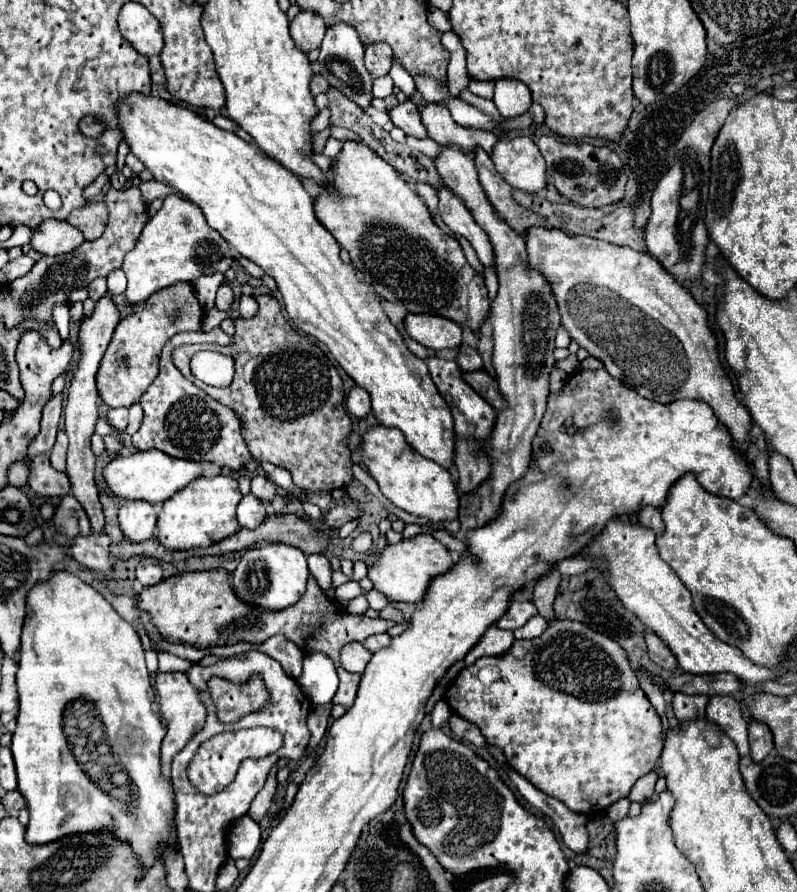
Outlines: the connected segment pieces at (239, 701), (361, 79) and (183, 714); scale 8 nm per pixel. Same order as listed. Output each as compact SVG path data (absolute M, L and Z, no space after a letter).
M252 674L246 682L232 684L226 678L210 678L208 692L216 704L216 716L220 722L236 722L248 712L260 710L268 704L268 688L260 674Z
M334 24L332 28L326 30L326 36L320 46L320 56L318 56L318 66L320 74L328 80L328 84L336 90L340 90L344 96L348 96L352 102L360 104L360 108L370 108L372 102L372 76L364 68L364 44L360 42L356 30L348 24Z
M158 672L158 676L156 676L156 692L158 692L160 712L162 712L162 716L166 720L166 726L168 726L166 738L162 740L162 766L168 768L172 758L176 756L176 752L180 752L180 748L184 748L184 744L188 744L188 740L204 726L206 708L198 700L198 692L188 682L184 672L170 672L170 674Z

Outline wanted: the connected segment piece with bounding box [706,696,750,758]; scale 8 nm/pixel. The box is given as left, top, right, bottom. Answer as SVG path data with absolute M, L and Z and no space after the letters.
M714 696L708 702L706 708L706 716L710 722L718 724L726 736L730 736L736 746L740 756L748 756L750 748L748 748L748 722L744 720L744 714L740 710L740 704L732 698L732 696Z

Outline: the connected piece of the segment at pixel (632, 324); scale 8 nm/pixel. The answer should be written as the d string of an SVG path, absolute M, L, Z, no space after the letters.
M542 226L528 228L524 232L524 240L530 268L536 268L536 272L548 278L560 308L562 326L580 348L598 358L608 374L626 382L626 386L634 388L648 400L656 400L660 404L670 404L680 398L704 400L712 406L718 420L728 426L736 446L746 452L752 418L748 410L736 400L732 382L724 374L718 358L716 338L708 328L708 314L700 304L696 304L684 286L676 284L676 280L660 266L654 256L624 246L612 246L590 236L568 236L558 228Z

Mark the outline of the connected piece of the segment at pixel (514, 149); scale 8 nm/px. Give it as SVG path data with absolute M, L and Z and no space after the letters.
M530 136L498 140L492 162L512 188L524 192L540 192L546 188L546 162Z

